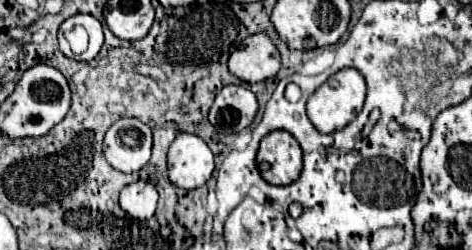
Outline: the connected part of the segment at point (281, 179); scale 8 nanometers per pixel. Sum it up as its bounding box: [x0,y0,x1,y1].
[256,131,302,185]

